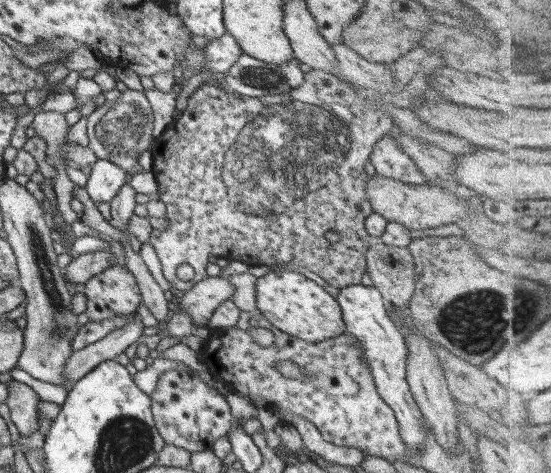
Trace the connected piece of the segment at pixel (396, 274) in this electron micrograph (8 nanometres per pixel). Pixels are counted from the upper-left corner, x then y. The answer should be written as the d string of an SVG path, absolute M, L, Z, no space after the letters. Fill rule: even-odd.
M373 241L365 252L366 270L372 285L381 293L383 302L397 308L407 308L407 302L414 291L414 262L406 247L395 247Z

